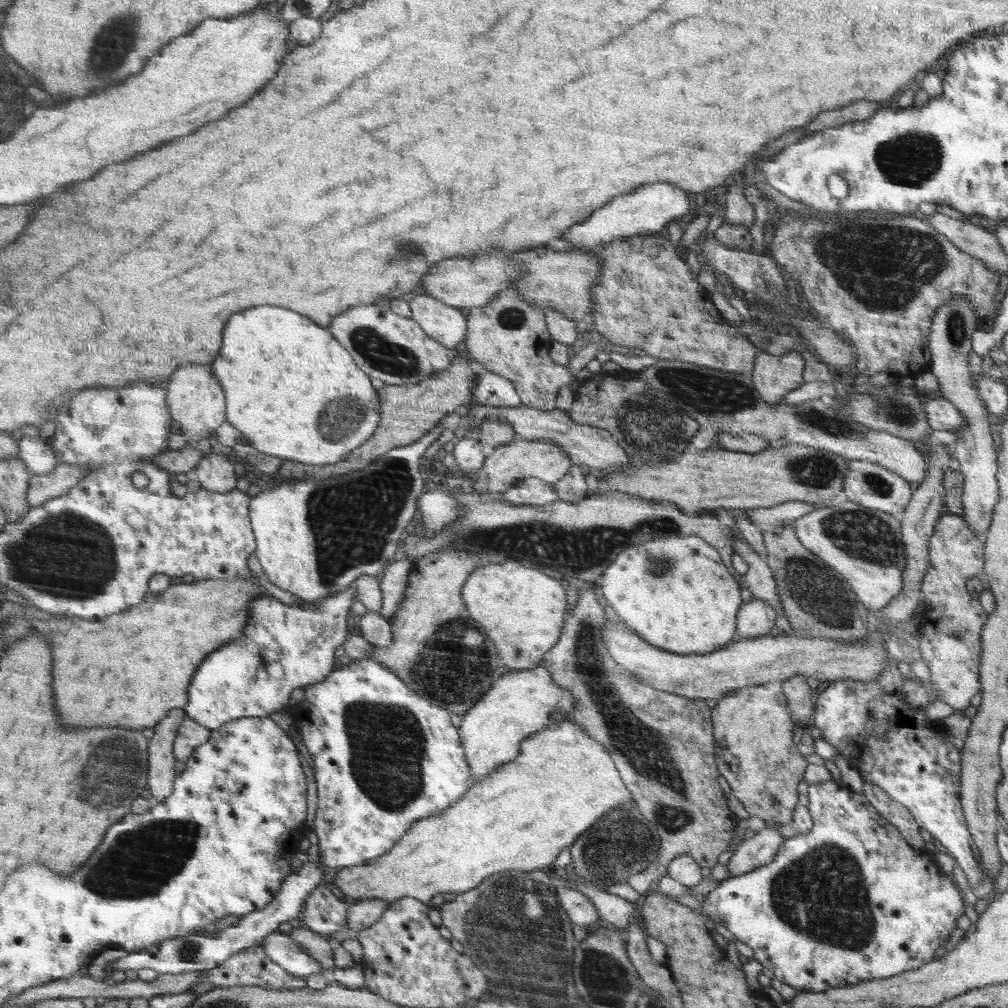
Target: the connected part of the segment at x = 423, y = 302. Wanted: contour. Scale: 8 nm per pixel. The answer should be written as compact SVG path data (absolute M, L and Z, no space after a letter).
M417 293L408 297L408 301L411 318L417 321L428 336L434 337L446 348L456 346L468 334L466 316L458 308L446 305L430 295Z

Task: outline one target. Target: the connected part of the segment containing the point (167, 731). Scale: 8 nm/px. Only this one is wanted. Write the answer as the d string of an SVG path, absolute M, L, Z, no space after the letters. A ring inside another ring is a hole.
M178 708L170 712L169 716L155 728L156 733L149 744L150 790L160 804L169 799L175 791L178 778L175 743L187 716L185 708Z

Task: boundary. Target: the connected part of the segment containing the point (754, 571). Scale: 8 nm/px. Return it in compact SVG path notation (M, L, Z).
M734 539L734 549L749 566L743 574L743 586L748 588L754 599L766 601L777 609L778 614L785 615L776 592L776 583L765 559L758 556L742 539Z

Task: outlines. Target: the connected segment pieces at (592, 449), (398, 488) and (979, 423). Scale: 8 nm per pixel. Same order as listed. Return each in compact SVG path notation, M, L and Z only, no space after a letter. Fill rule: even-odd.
M522 404L517 407L481 407L480 405L474 405L461 414L455 436L458 439L467 436L470 432L469 428L474 422L477 423L476 428L479 428L482 421L487 420L487 418L494 418L495 416L501 416L501 418L509 420L509 423L513 426L513 430L516 432L515 436L519 439L550 441L554 445L565 449L565 452L569 453L574 465L585 463L590 468L594 467L596 470L601 470L606 474L610 474L615 468L621 467L622 464L636 466L608 431L598 427L575 423L569 417L567 411L556 408L553 411L544 412Z
M438 422L416 443L393 448L377 457L366 468L352 474L336 476L330 480L306 480L288 486L282 484L258 493L250 503L250 520L253 520L253 529L257 535L255 555L263 566L263 579L301 598L304 604L310 604L346 590L362 575L374 576L376 572L384 572L398 548L406 524L416 514L416 502L419 502L418 496L422 494L424 484L418 474L420 456L444 429L444 425Z
M954 297L950 303L942 305L933 319L932 330L929 332L929 351L931 364L929 369L938 379L942 396L949 400L965 418L965 427L956 435L954 457L959 460L960 470L965 475L964 494L962 495L963 513L960 516L978 535L990 528L992 510L998 504L998 484L996 484L996 450L992 448L988 412L972 388L972 370L969 368L969 355L973 350L972 336L978 328L977 310L972 300L966 297Z

